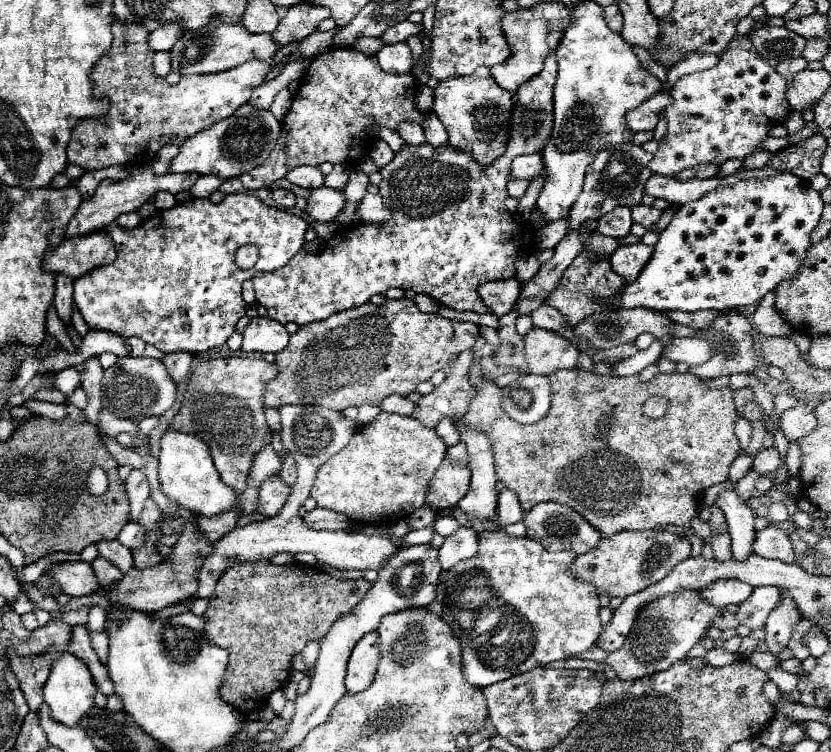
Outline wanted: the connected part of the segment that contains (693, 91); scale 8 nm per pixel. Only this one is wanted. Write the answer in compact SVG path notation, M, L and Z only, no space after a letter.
M729 48L719 62L703 72L687 74L669 90L673 102L665 108L667 132L649 162L653 174L667 178L699 164L721 166L733 158L747 158L761 152L761 142L771 128L785 122L791 106L785 98L787 80L761 56L745 48Z

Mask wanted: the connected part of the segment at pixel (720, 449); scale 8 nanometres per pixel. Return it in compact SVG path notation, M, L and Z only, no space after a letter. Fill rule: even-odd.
M557 370L549 376L549 384L551 384L551 410L545 418L541 418L535 424L519 424L513 418L509 418L505 414L505 410L501 408L501 388L497 388L489 378L481 378L481 384L477 388L477 396L471 400L469 412L465 414L465 422L471 426L477 426L481 432L485 432L491 442L493 442L493 450L495 450L495 472L497 472L497 480L513 490L521 502L521 508L527 512L531 510L537 502L543 500L553 500L553 502L561 502L571 506L573 510L577 510L591 526L595 526L603 536L613 536L615 532L621 530L647 530L647 528L655 528L655 526L663 526L663 524L677 524L677 526L689 526L689 520L695 516L697 504L699 504L699 492L719 484L723 480L727 480L727 472L731 462L739 456L739 440L733 432L735 428L735 406L731 404L731 388L711 388L705 380L701 380L699 376L693 376L689 372L681 374L681 372L673 372L673 374L657 374L653 380L643 382L639 376L625 376L625 378L609 378L609 376L599 376L599 374L591 374L585 370ZM651 396L661 396L667 398L667 414L661 418L649 418L645 416L643 404L647 398Z

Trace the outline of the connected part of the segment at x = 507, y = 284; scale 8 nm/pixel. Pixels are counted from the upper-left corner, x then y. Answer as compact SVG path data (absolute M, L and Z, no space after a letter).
M515 278L511 280L493 280L493 282L485 282L477 288L481 302L491 310L493 316L501 318L505 314L511 312L511 308L515 306L515 300L519 298L519 282Z

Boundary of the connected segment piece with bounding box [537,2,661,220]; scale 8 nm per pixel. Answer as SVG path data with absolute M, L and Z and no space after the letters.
M583 2L573 12L573 22L565 32L557 54L557 80L553 94L555 124L551 140L543 150L547 180L537 198L537 208L547 220L567 216L583 190L583 176L599 150L629 142L625 112L637 108L643 98L661 90L661 82L641 68L631 46L621 34L607 28L603 10L595 2Z

